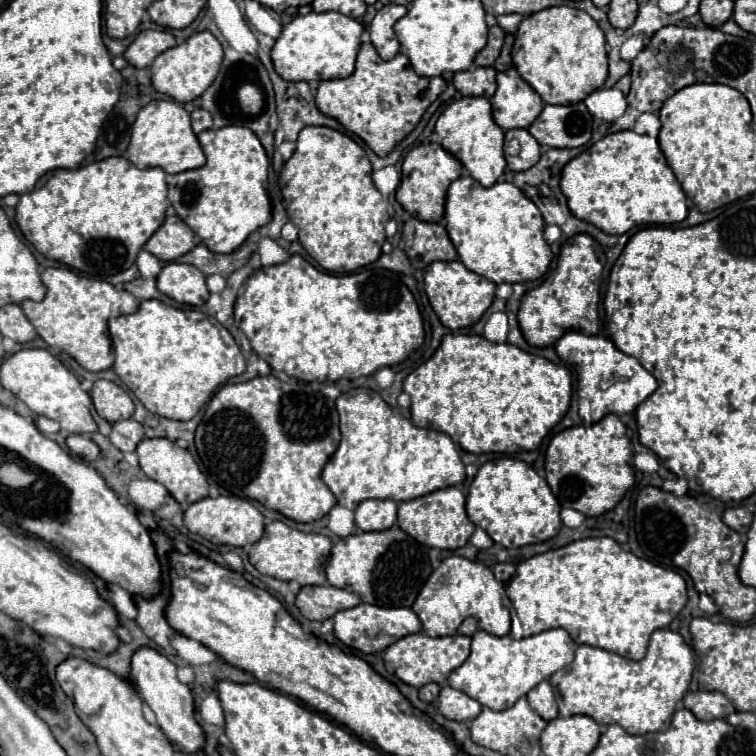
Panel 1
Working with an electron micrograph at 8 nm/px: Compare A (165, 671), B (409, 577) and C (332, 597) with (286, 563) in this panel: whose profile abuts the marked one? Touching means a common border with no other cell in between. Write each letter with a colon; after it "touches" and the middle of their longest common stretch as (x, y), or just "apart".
A: apart
B: touches (327, 562)
C: touches (314, 585)

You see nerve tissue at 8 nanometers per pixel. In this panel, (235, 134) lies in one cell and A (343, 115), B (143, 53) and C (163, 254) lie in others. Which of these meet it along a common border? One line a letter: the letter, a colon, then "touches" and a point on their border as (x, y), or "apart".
A: apart
B: apart
C: touches (188, 226)

